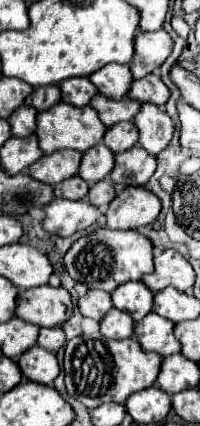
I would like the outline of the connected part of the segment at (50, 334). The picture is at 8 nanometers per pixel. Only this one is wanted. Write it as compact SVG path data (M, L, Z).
M60 326L54 328L40 328L40 336L38 336L38 344L44 346L50 352L56 352L58 348L62 348L66 342L66 334Z

